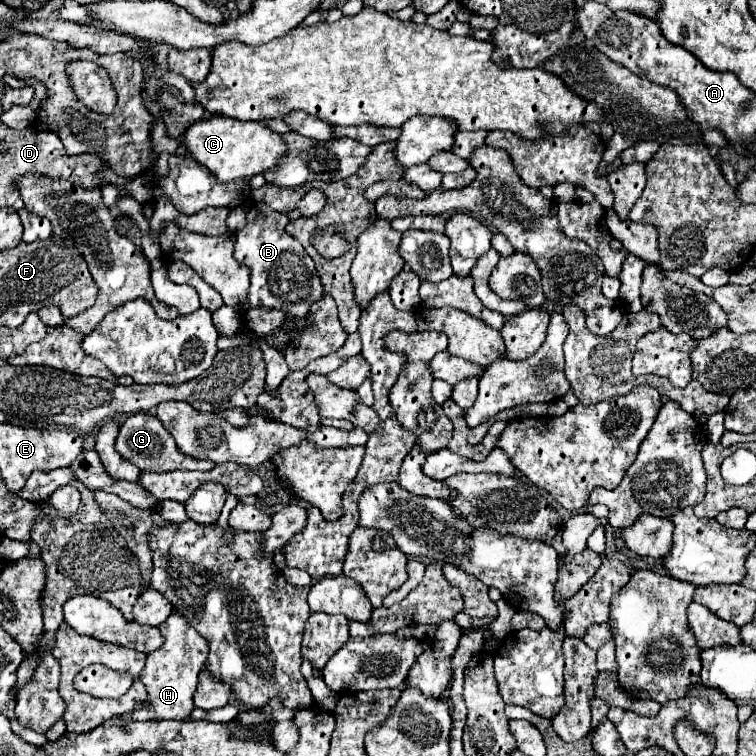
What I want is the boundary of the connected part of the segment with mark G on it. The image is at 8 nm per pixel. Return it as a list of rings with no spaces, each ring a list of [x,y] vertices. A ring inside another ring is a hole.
[[[137,412],[131,414],[119,428],[119,436],[115,440],[115,450],[127,458],[131,464],[135,464],[141,472],[171,472],[171,470],[189,470],[191,466],[203,466],[203,470],[213,468],[215,464],[211,462],[203,462],[203,460],[195,460],[195,458],[187,458],[185,454],[179,454],[175,440],[171,438],[171,434],[167,434],[167,430],[163,428],[163,424],[159,422],[157,416],[149,414],[149,412]]]

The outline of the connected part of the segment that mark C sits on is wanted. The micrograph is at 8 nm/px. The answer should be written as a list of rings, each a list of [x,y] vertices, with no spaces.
[[[213,114],[207,120],[203,118],[189,124],[189,128],[181,134],[179,144],[195,162],[205,166],[217,178],[217,182],[231,182],[239,178],[249,180],[255,174],[263,174],[267,168],[273,168],[287,150],[281,134],[271,132],[265,124],[227,118],[221,114]]]

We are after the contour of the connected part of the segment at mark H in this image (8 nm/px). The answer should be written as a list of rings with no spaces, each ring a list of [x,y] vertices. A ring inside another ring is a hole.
[[[171,614],[161,626],[159,626],[161,636],[165,638],[163,646],[157,648],[155,652],[147,654],[147,662],[143,668],[143,684],[147,688],[147,702],[141,702],[135,706],[135,710],[131,710],[129,714],[121,714],[115,718],[121,718],[123,722],[133,722],[133,720],[185,720],[193,706],[193,692],[197,686],[197,674],[203,670],[203,662],[207,660],[207,640],[203,640],[193,626],[187,626],[187,620],[181,614]]]

